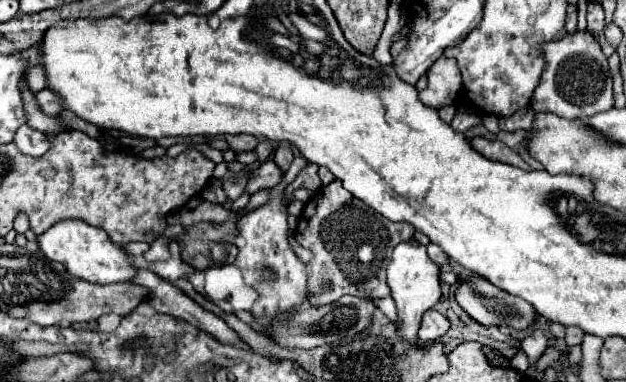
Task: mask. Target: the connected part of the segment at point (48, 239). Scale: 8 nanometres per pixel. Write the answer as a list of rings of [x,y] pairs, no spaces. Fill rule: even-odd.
[[[81,219],[57,221],[45,233],[37,235],[37,243],[39,243],[39,249],[45,253],[47,259],[63,263],[69,275],[73,275],[77,279],[85,279],[89,283],[129,281],[135,275],[135,271],[137,271],[127,261],[127,253],[119,245],[111,243],[103,229],[91,227],[89,223],[85,223]]]

